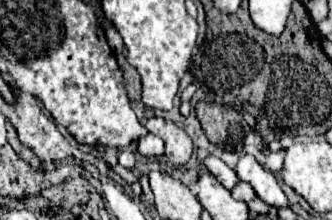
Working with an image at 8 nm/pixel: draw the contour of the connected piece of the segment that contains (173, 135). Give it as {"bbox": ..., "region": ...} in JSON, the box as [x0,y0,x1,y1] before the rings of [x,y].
{"bbox":[146,116,192,166],"region":[[[154,116],[146,122],[146,128],[150,134],[156,134],[166,142],[166,156],[172,164],[180,166],[188,162],[192,156],[192,140],[178,124]]]}

